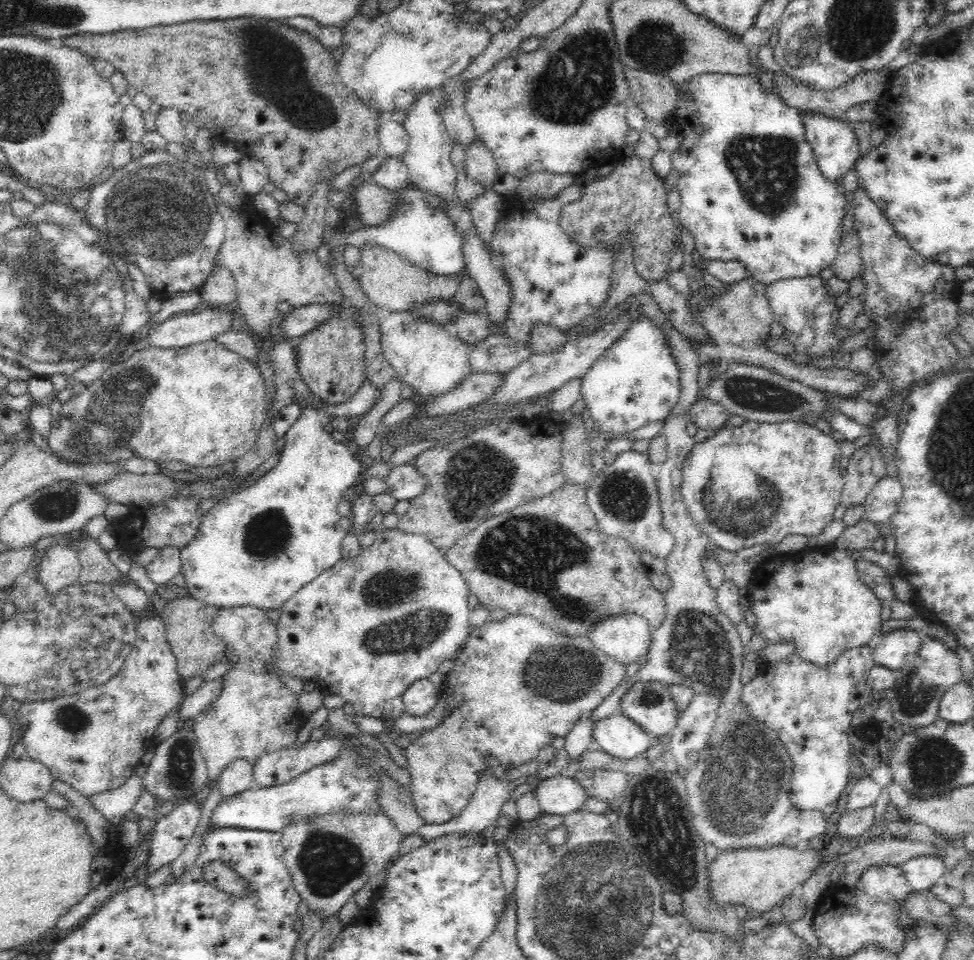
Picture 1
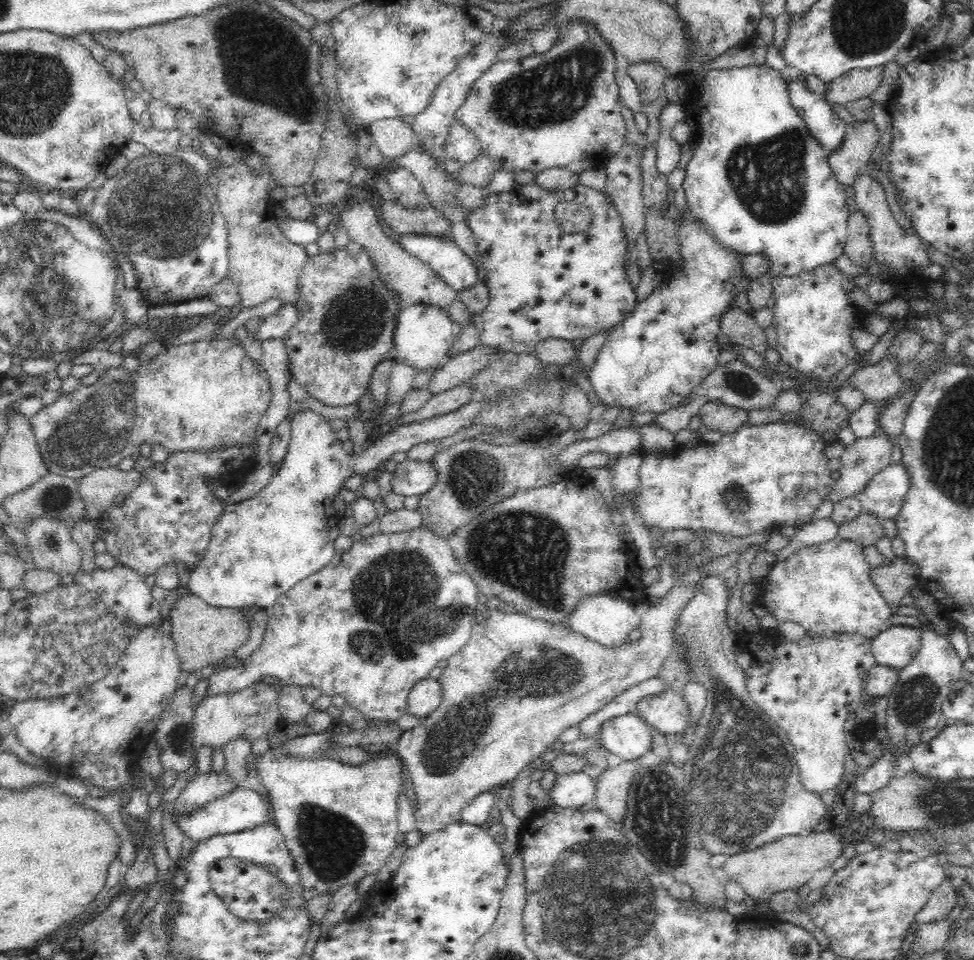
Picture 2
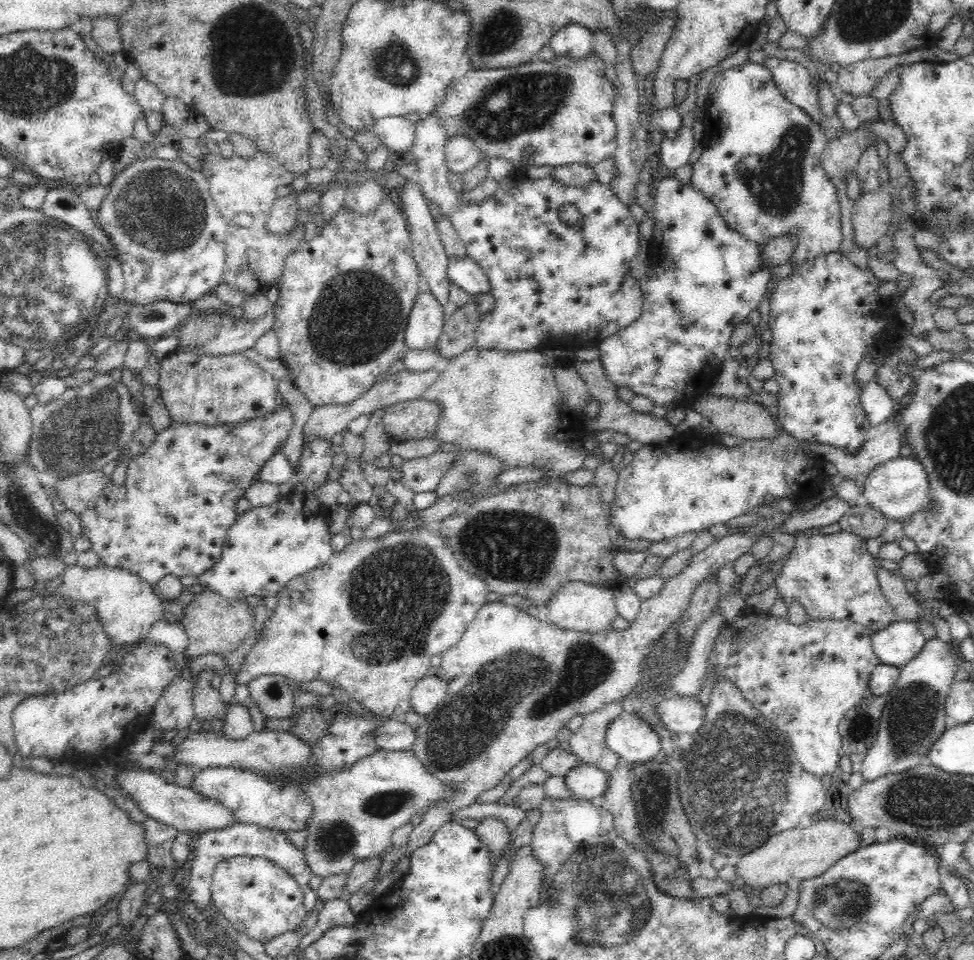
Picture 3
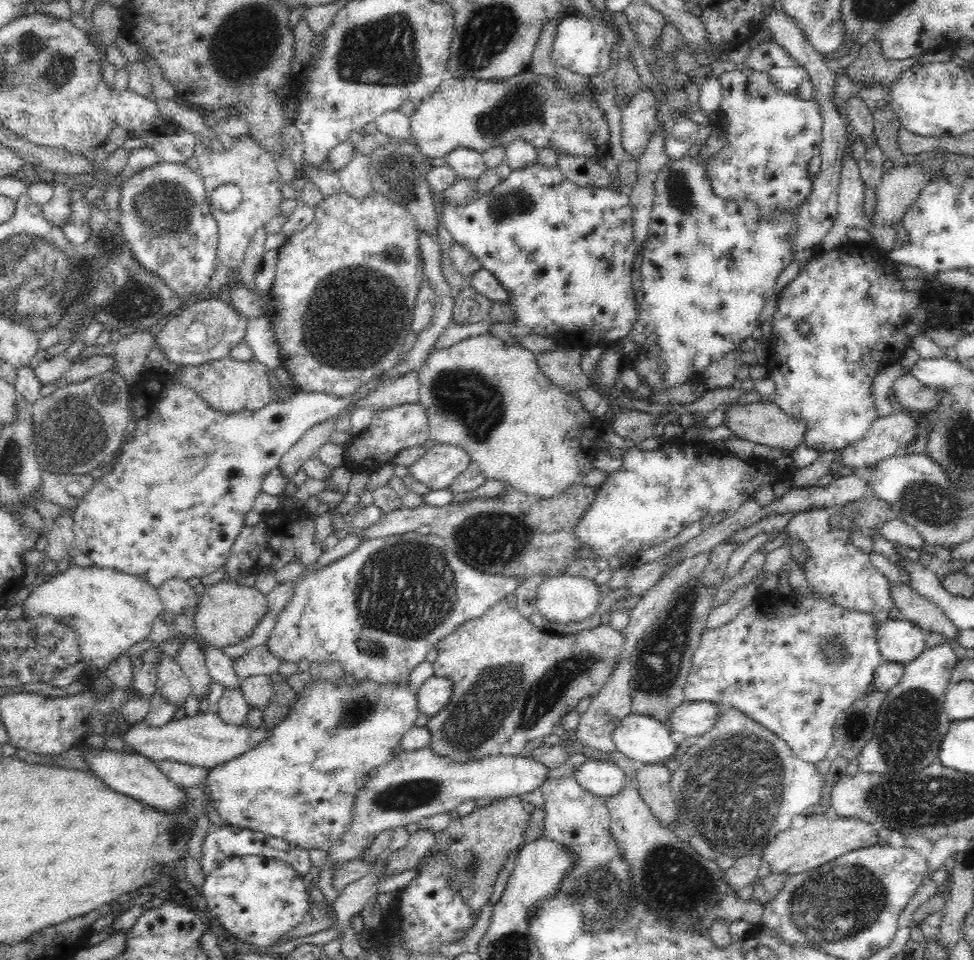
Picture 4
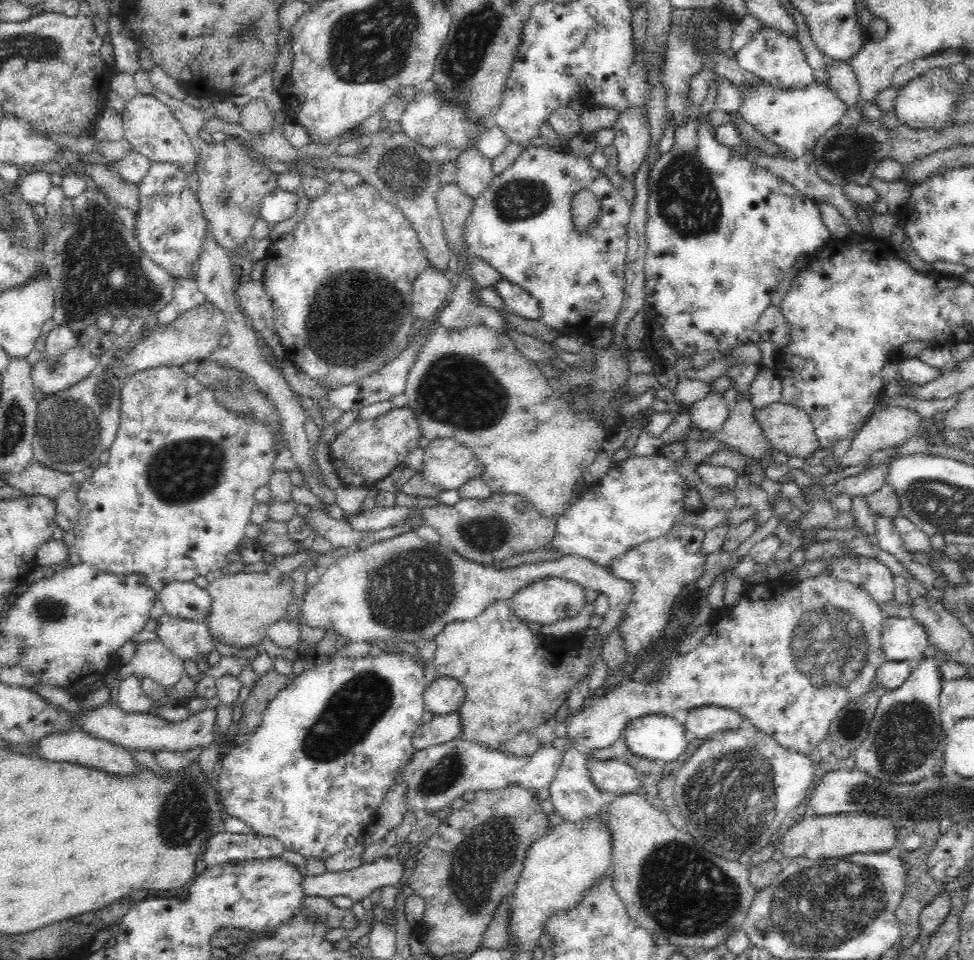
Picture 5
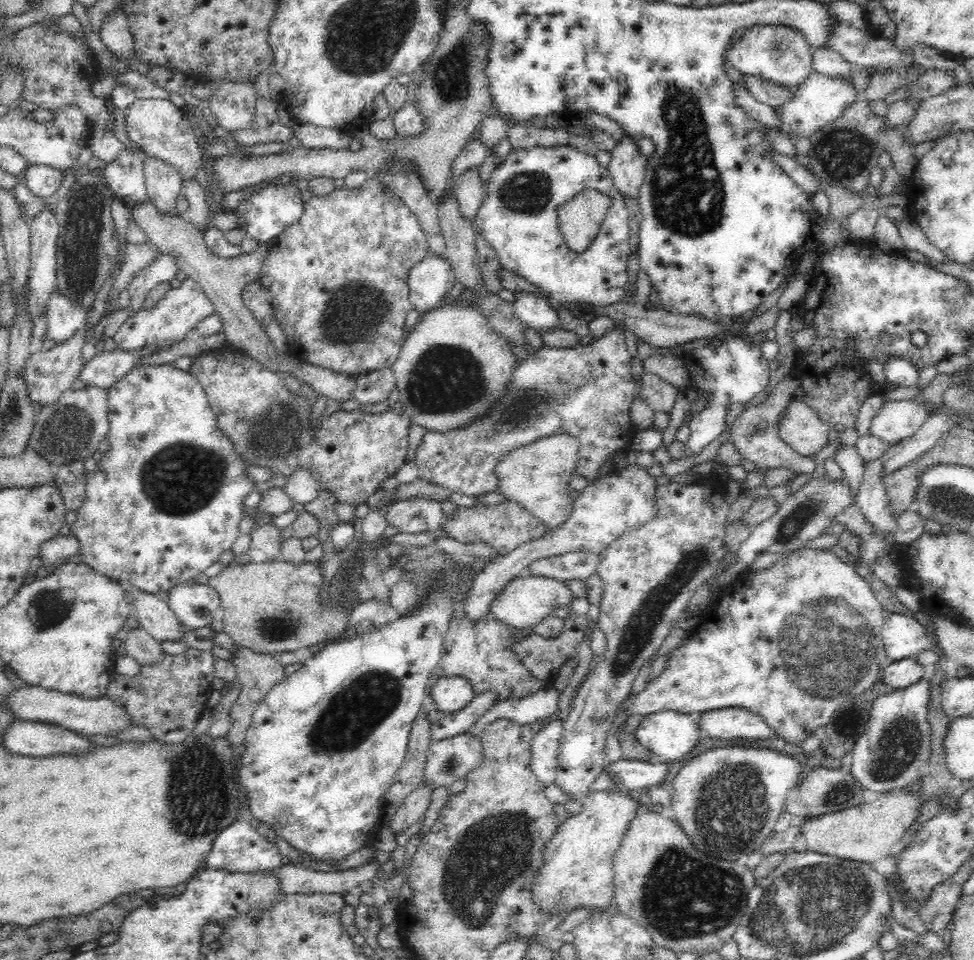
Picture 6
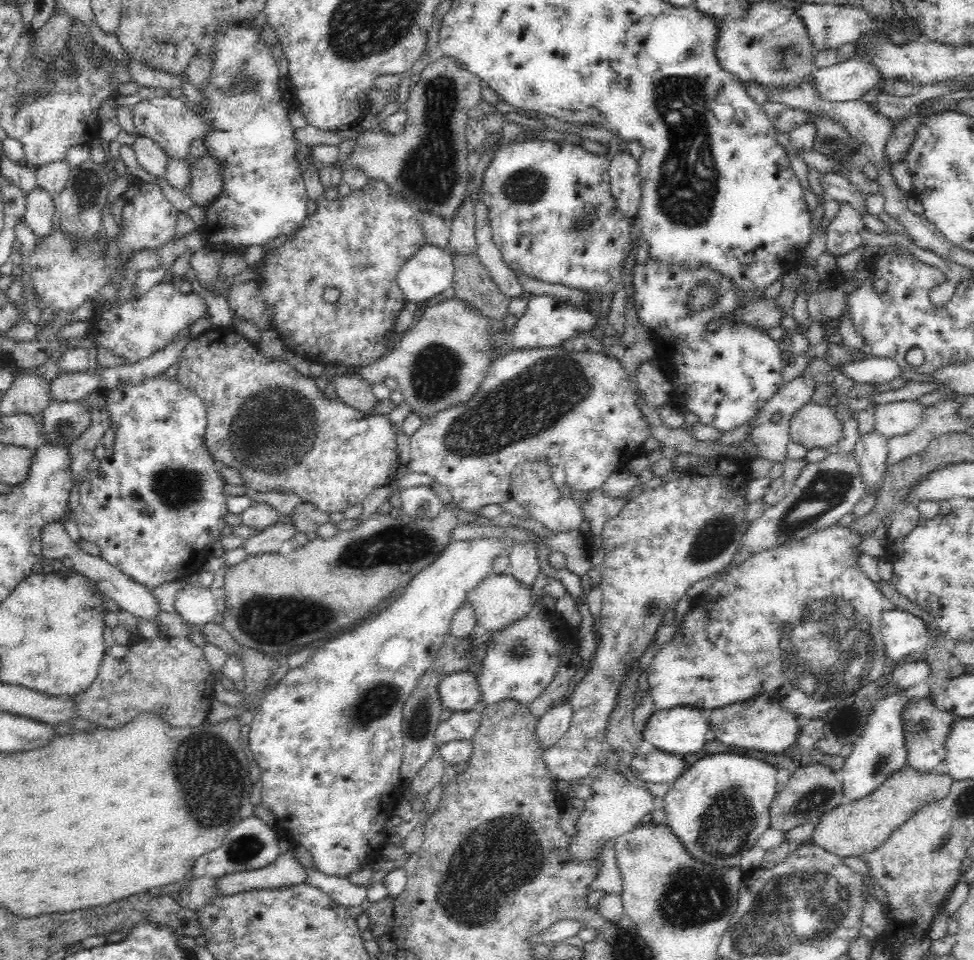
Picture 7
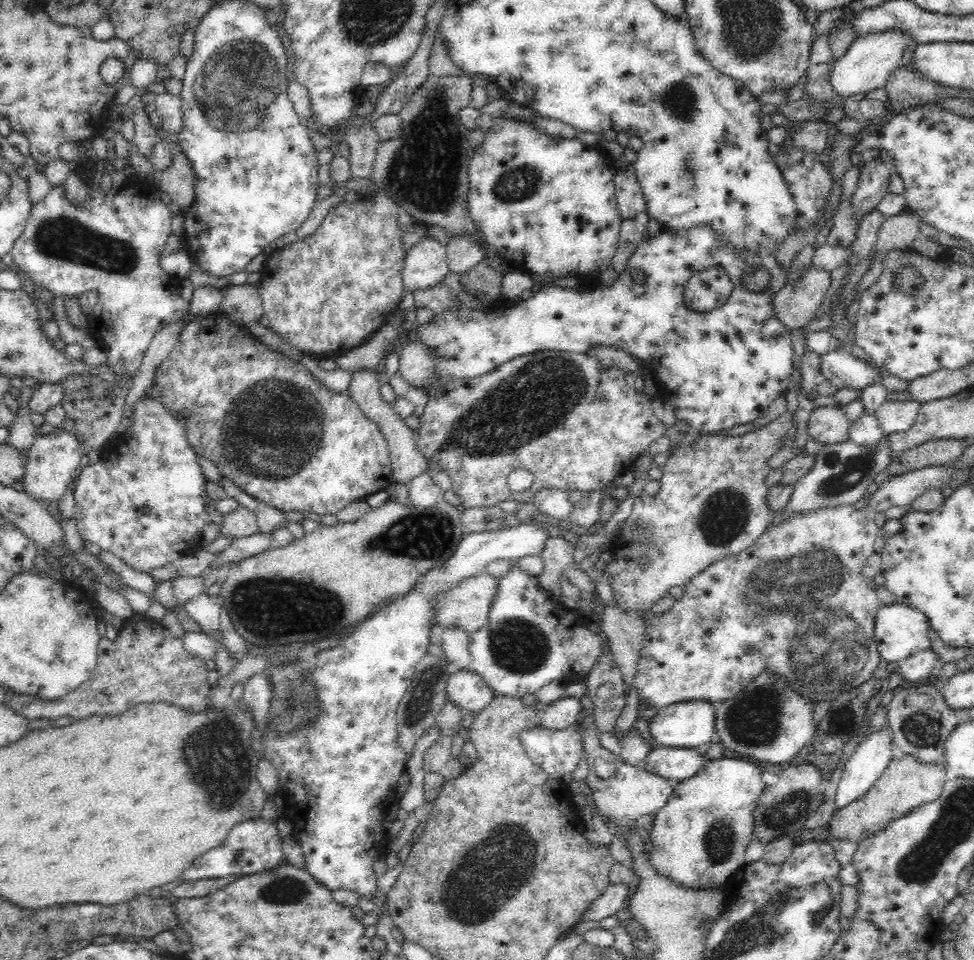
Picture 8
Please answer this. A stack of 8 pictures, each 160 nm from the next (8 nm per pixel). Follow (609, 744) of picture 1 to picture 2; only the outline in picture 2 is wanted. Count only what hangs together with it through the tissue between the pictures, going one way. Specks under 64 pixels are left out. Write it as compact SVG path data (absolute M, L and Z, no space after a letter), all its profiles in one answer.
M636 713L606 720L598 738L602 747L624 762L636 761L651 751L651 726Z

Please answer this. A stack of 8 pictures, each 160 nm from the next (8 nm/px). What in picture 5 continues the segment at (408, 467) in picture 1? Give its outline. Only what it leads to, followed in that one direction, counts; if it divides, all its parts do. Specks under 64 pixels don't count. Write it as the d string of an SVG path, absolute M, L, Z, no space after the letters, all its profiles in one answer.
M452 438L432 440L425 449L421 472L426 483L457 489L470 478L479 478L482 468L470 448L458 445Z

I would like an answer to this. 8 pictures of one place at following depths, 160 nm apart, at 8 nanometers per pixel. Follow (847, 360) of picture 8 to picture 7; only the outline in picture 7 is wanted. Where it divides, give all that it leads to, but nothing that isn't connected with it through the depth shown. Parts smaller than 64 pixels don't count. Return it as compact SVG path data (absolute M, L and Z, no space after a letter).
M867 356L860 361L839 366L846 376L856 381L856 384L884 385L896 378L903 377L903 370L898 363L888 357Z

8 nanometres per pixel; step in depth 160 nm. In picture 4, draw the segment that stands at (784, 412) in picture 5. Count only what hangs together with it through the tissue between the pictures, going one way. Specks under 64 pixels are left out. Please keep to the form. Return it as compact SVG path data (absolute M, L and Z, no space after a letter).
M771 401L750 404L734 404L721 416L722 423L732 431L737 438L753 441L770 448L778 448L786 453L792 453L799 445L803 445L804 421L795 420Z

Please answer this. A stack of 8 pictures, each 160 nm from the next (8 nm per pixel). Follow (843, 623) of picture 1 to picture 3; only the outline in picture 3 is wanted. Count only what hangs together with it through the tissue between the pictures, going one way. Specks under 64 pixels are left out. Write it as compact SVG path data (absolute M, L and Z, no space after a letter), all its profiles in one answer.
M839 531L832 534L799 535L795 538L792 552L783 558L782 570L775 575L778 589L777 598L787 606L796 601L804 607L808 619L812 620L844 620L861 624L876 632L886 628L899 619L891 604L880 590L874 565L875 557L868 552L866 541L850 531Z

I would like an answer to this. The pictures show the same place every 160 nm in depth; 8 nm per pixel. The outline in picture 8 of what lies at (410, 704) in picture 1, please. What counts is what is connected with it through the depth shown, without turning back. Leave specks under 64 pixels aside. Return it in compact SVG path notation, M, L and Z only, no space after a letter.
M455 669L446 680L446 696L467 715L475 715L486 708L493 699L492 689L474 671Z

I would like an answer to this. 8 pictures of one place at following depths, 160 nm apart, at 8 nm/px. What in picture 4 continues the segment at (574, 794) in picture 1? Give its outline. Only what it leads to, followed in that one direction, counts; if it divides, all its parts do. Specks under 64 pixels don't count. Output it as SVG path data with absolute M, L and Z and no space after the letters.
M588 759L574 769L572 776L580 787L602 799L614 796L629 780L623 769L606 759Z

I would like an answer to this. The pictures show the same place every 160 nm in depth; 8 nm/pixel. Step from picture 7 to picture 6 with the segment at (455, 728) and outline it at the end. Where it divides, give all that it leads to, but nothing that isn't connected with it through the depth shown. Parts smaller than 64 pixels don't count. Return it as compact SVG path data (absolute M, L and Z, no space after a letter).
M554 688L542 689L524 698L510 697L492 705L484 716L481 716L469 730L472 735L480 733L496 719L508 719L521 725L531 725L534 722L548 722L555 718L558 712L557 693Z

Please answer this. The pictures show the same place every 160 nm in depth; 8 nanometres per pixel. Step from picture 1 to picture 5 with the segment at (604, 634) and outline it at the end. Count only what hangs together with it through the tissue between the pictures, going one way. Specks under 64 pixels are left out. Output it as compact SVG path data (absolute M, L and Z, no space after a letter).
M552 576L521 588L512 598L508 599L508 603L510 608L525 622L540 622L540 624L549 625L558 620L564 620L564 618L577 616L588 602L583 586L572 580Z

